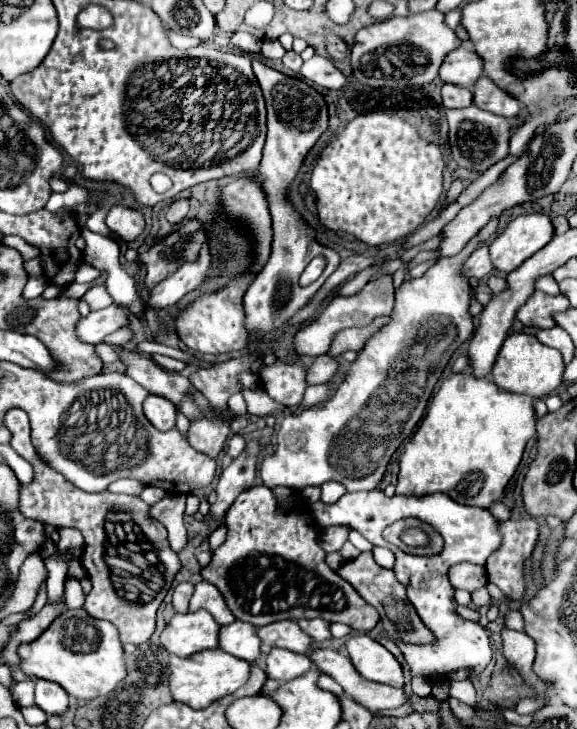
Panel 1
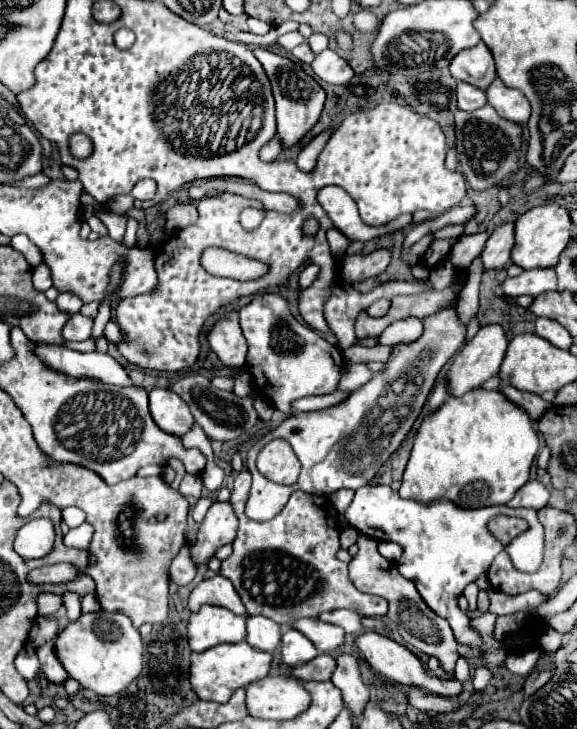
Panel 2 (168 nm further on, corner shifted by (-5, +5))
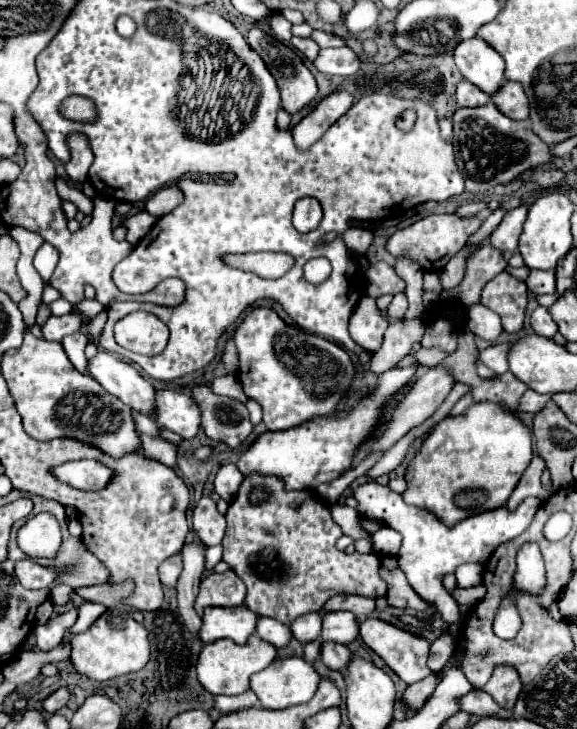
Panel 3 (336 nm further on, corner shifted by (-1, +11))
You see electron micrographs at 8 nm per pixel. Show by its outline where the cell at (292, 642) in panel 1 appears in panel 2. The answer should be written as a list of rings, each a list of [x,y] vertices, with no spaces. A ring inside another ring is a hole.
[[[298,619],[292,623],[292,629],[300,631],[306,639],[314,643],[314,647],[322,653],[330,653],[344,643],[344,631],[340,627],[322,623],[320,619]]]

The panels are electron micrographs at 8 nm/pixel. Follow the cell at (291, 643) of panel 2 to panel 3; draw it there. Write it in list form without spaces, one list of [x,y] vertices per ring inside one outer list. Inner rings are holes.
[[[324,609],[320,611],[314,611],[314,613],[306,613],[302,617],[298,617],[298,621],[294,621],[294,625],[290,625],[292,629],[292,635],[306,643],[306,641],[314,641],[320,637],[322,633],[322,617],[324,617]]]

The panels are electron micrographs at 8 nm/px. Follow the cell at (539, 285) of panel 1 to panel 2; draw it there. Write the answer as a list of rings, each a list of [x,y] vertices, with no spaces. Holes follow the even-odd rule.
[[[552,267],[526,269],[518,277],[506,277],[502,281],[502,291],[508,297],[518,297],[518,295],[536,297],[542,291],[556,291],[556,273]]]

